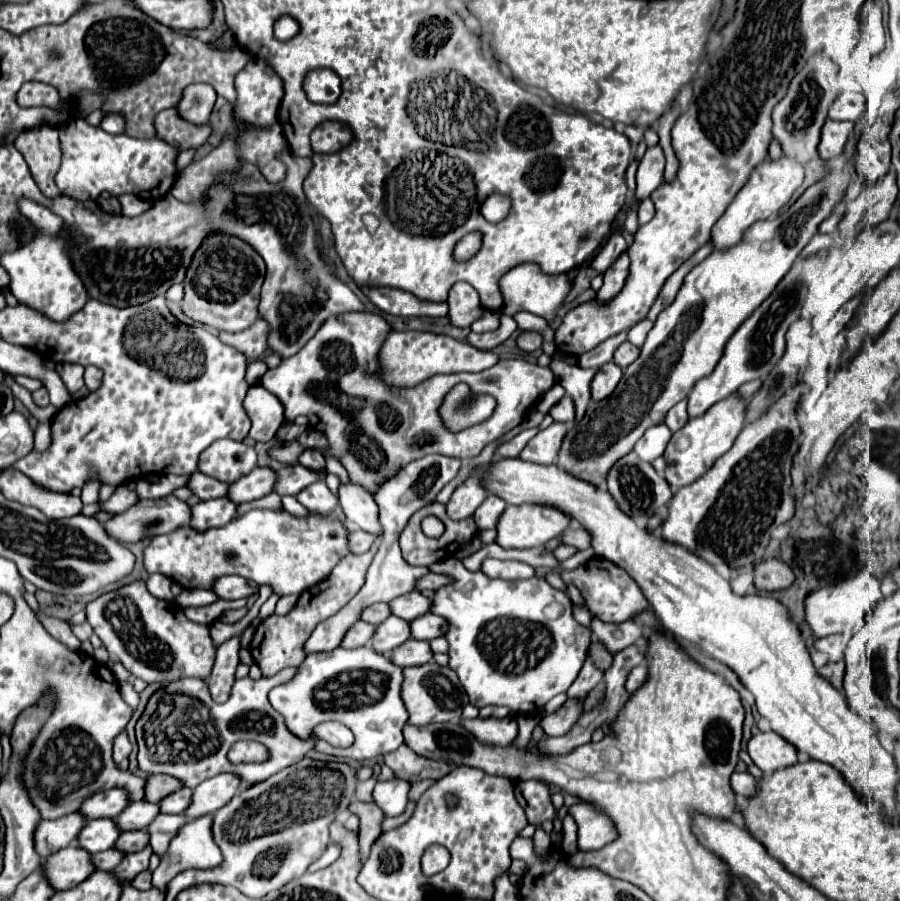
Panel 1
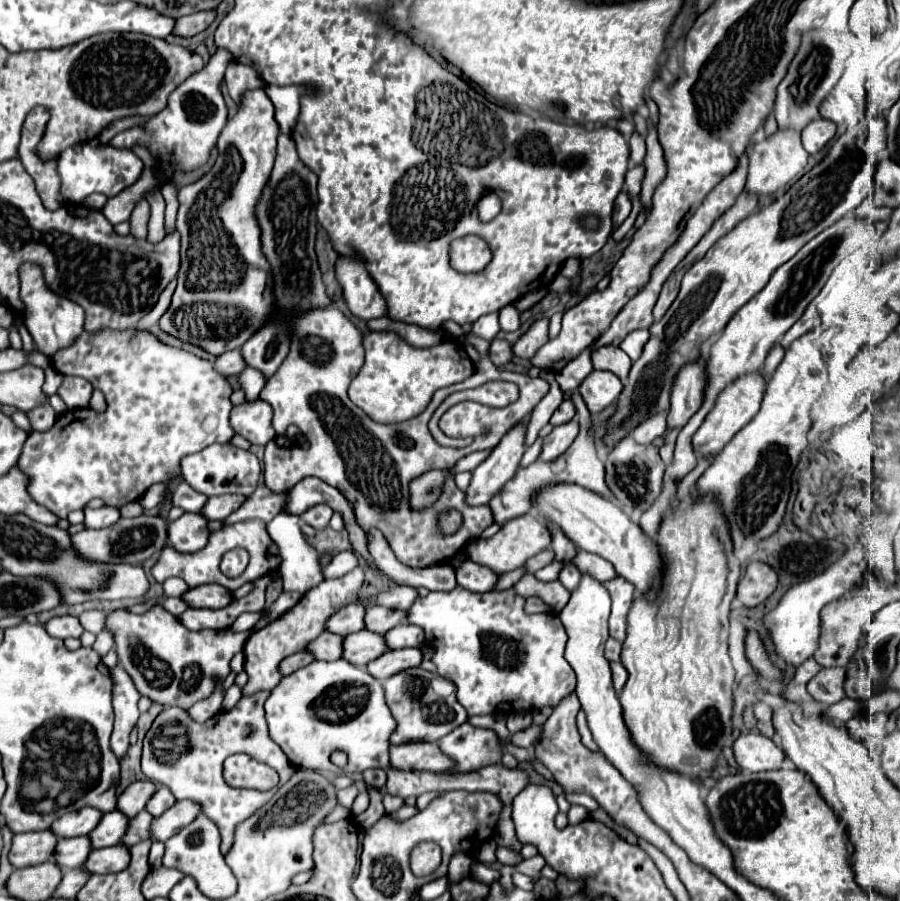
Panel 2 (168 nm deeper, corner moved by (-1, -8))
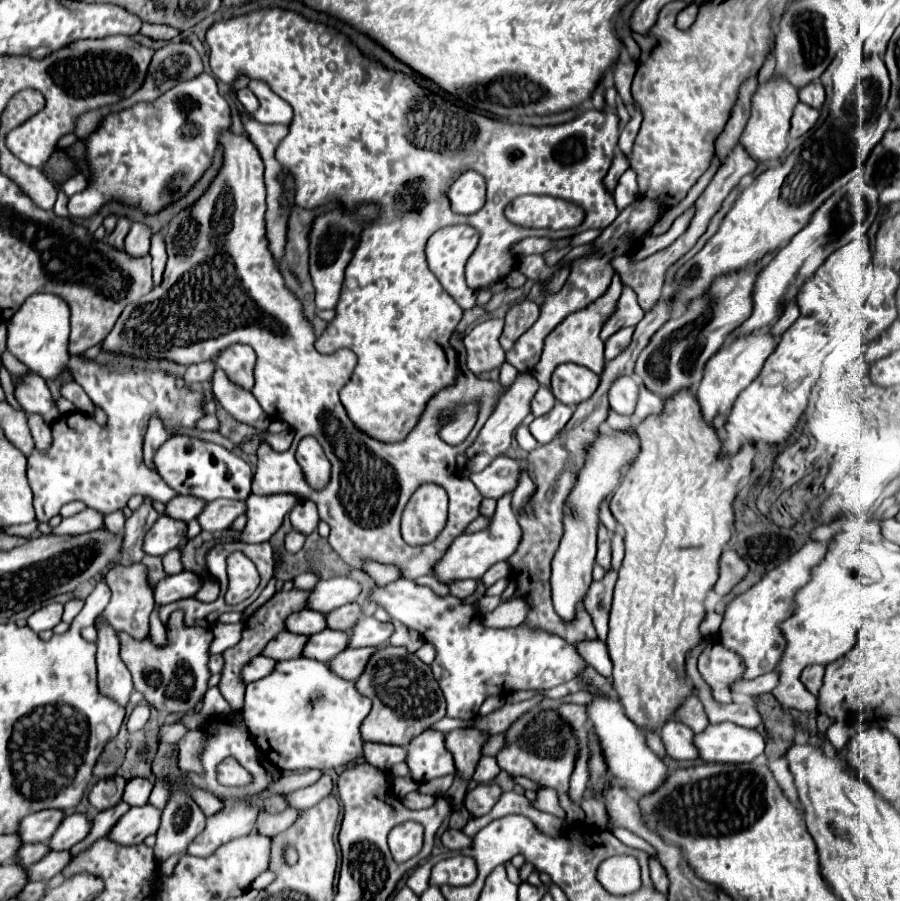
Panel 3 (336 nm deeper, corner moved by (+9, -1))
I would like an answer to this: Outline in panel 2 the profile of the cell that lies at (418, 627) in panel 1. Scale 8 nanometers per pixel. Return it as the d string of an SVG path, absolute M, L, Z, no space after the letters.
M398 625L394 629L390 629L386 635L386 645L390 649L404 649L404 647L418 647L424 643L424 635L422 635L422 627L418 625Z

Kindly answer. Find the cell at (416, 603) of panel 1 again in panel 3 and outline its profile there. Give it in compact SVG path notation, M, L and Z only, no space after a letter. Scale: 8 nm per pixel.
M344 604L340 608L334 608L332 612L326 614L326 626L332 630L340 630L340 632L348 632L352 628L352 624L356 624L356 620L360 618L360 608L358 604Z

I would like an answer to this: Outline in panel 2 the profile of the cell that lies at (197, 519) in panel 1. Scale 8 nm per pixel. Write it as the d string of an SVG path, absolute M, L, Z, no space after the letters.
M184 513L178 521L170 523L170 545L182 553L194 553L206 547L208 537L208 519L202 513Z

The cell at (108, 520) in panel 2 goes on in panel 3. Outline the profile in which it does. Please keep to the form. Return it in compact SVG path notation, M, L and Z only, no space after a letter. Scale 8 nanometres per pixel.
M86 508L76 516L64 518L60 522L60 526L56 526L52 530L52 534L56 534L56 536L80 536L80 534L88 534L88 532L102 528L102 524L104 524L102 516L92 512L92 508Z

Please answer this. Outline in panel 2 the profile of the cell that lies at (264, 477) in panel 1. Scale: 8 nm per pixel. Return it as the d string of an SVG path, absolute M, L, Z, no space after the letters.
M222 495L222 497L214 497L208 499L208 503L204 505L204 515L206 519L214 521L214 519L226 519L230 513L234 513L242 503L246 501L246 495Z

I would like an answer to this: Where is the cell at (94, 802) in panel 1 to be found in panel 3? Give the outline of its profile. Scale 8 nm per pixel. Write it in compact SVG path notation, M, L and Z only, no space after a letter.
M40 810L40 812L24 816L18 828L20 842L22 844L46 842L48 836L52 836L52 832L58 828L62 818L64 818L62 810Z

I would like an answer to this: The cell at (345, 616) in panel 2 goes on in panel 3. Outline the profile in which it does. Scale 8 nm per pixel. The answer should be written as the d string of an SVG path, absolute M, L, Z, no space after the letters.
M304 608L304 610L300 610L300 612L290 614L290 616L284 620L284 626L286 626L286 630L292 632L292 634L310 636L310 634L316 634L316 632L324 630L324 614L312 612L312 610Z

